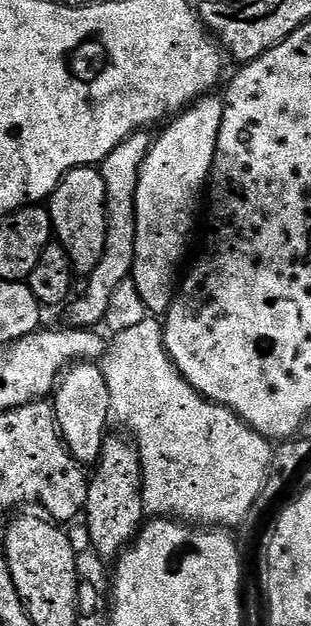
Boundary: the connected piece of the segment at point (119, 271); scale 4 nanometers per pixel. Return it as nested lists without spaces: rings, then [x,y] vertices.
[[[148,129],[137,130],[115,152],[111,152],[99,164],[103,184],[107,192],[107,244],[103,248],[103,256],[99,264],[87,275],[87,288],[83,298],[74,299],[67,308],[68,325],[74,329],[94,329],[106,316],[108,301],[111,300],[115,288],[123,284],[133,273],[136,246],[136,189],[139,187],[140,170],[147,160],[151,145]]]

